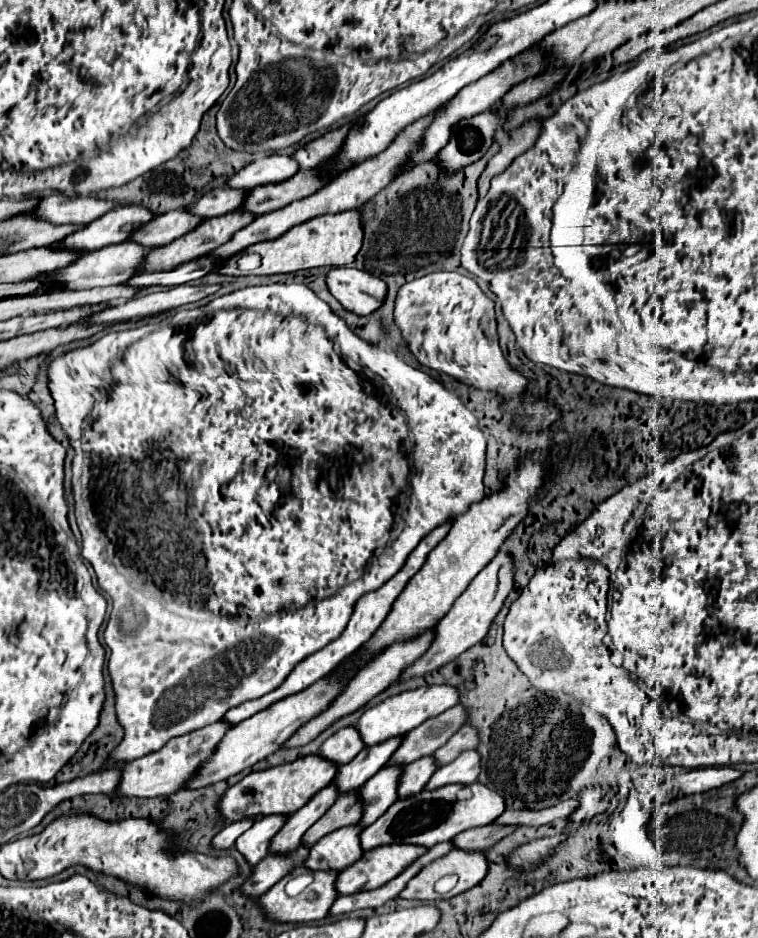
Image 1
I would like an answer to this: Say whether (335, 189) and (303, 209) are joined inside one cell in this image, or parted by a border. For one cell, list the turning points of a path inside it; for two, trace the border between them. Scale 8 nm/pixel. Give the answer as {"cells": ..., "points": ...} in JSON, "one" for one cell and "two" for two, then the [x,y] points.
{"cells":"one","points":[[318,200]]}

